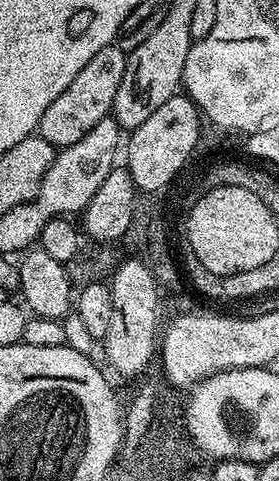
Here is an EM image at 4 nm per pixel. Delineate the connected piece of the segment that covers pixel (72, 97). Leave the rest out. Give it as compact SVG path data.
M118 45L101 49L101 53L96 53L85 65L85 69L81 69L81 73L73 77L69 89L65 89L65 93L61 93L61 97L57 97L57 101L53 101L49 109L45 109L37 134L45 141L49 141L49 145L53 145L56 149L81 141L81 137L89 133L102 118L112 114L111 106L117 97L121 77L125 77L126 64L127 52L122 51Z

